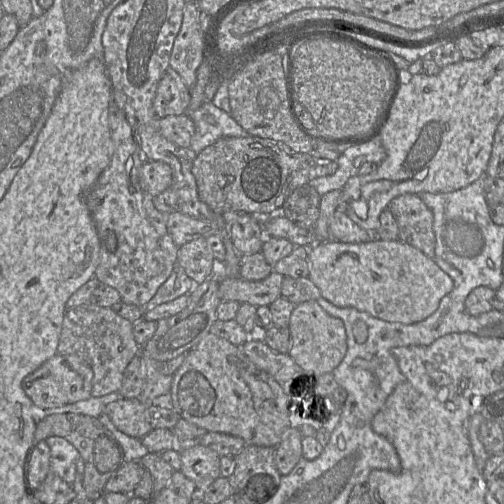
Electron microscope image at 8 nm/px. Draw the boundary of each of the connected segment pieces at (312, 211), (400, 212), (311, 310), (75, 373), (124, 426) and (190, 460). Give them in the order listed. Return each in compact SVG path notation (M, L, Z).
M309 184L292 191L285 199L281 214L301 228L314 228L318 217L321 196Z
M406 193L392 199L387 209L394 216L399 239L421 250L426 256L435 259L435 233L433 212L417 194Z
M316 300L294 306L289 325L291 347L289 355L305 372L309 380L331 373L343 360L347 352L347 335L341 319L329 315Z
M57 353L27 375L22 381L22 388L35 406L52 409L90 398L92 396L92 379L93 371L84 360L76 355Z
M120 398L109 403L105 413L115 427L128 436L142 439L153 429L150 424L149 406L137 398Z
M198 444L180 452L181 472L192 480L198 494L204 492L216 479L221 477L219 454Z

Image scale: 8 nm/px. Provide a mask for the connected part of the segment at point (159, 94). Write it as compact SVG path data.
M168 67L158 83L153 108L158 118L187 113L190 89L181 76Z

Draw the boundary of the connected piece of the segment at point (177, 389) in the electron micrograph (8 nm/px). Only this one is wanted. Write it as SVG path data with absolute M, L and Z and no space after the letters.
M208 333L187 352L182 365L173 375L171 396L174 411L184 420L207 432L219 432L242 438L246 445L276 448L283 432L292 426L291 394L287 393L271 375L257 368L241 347L224 338Z

